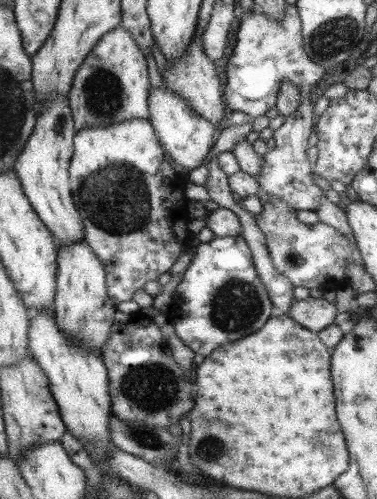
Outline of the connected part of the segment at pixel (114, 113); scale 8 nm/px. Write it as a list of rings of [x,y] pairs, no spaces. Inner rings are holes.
[[[119,26],[102,36],[75,73],[68,94],[68,107],[73,116],[75,133],[135,118],[149,120],[149,95],[152,87],[147,68],[146,57],[123,27]]]

